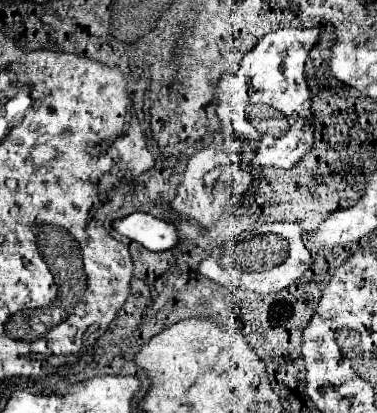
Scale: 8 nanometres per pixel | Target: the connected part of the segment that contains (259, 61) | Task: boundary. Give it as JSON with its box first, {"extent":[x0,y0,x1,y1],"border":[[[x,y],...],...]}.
{"extent":[219,28,321,168],"border":[[[281,28],[267,36],[263,36],[257,46],[247,52],[241,60],[241,68],[223,78],[227,82],[229,98],[221,100],[219,116],[225,124],[229,124],[239,134],[263,134],[263,138],[255,138],[255,158],[253,166],[277,166],[277,168],[293,168],[313,146],[313,138],[303,138],[303,134],[315,136],[315,116],[311,112],[311,90],[305,80],[305,60],[311,48],[317,44],[321,28]]]}

